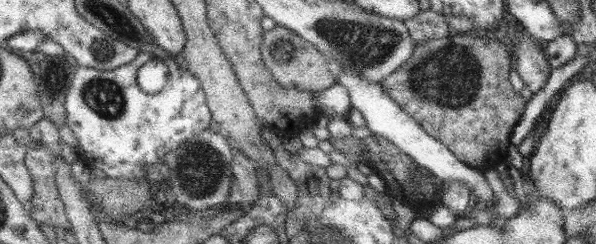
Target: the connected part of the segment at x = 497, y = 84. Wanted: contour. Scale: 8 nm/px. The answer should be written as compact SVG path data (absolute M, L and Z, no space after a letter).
M451 33L442 39L416 43L412 57L382 79L381 87L425 132L441 141L460 161L484 173L506 160L510 136L527 102L514 92L508 80L512 69L510 51L502 41Z

